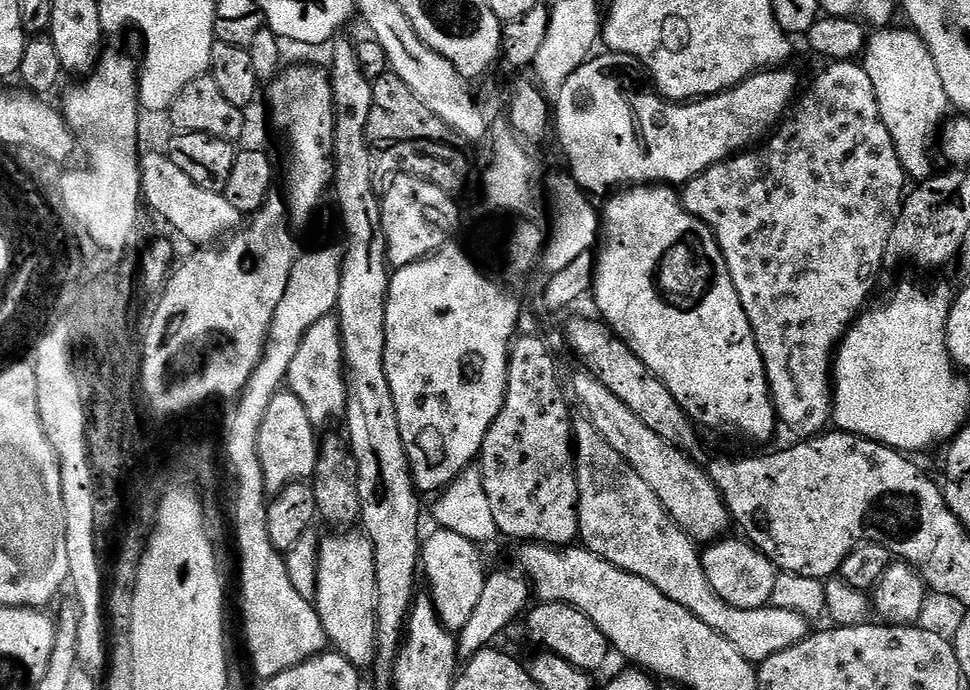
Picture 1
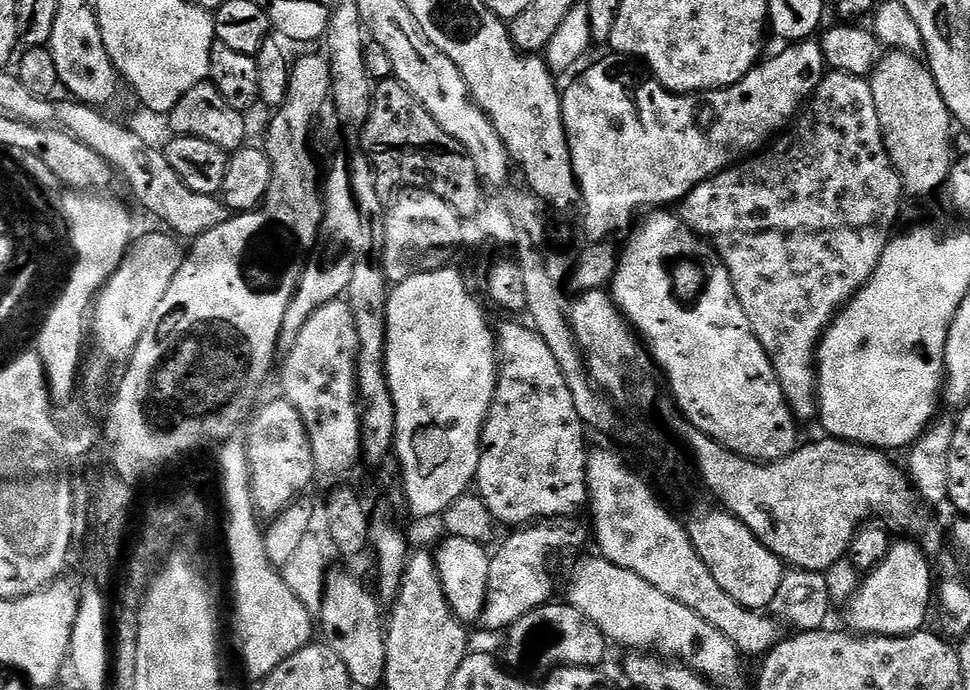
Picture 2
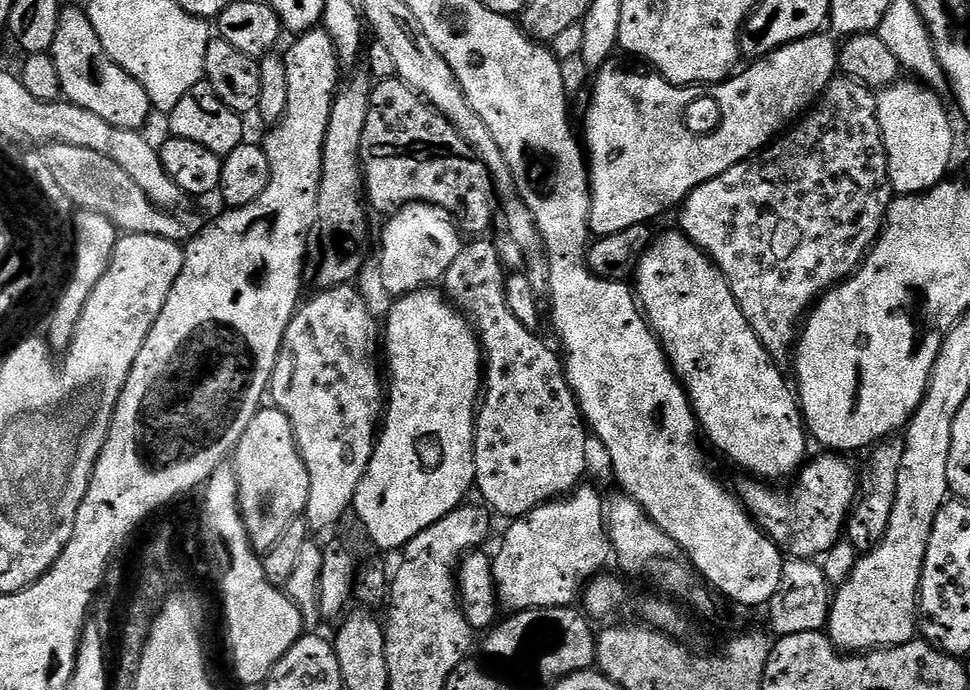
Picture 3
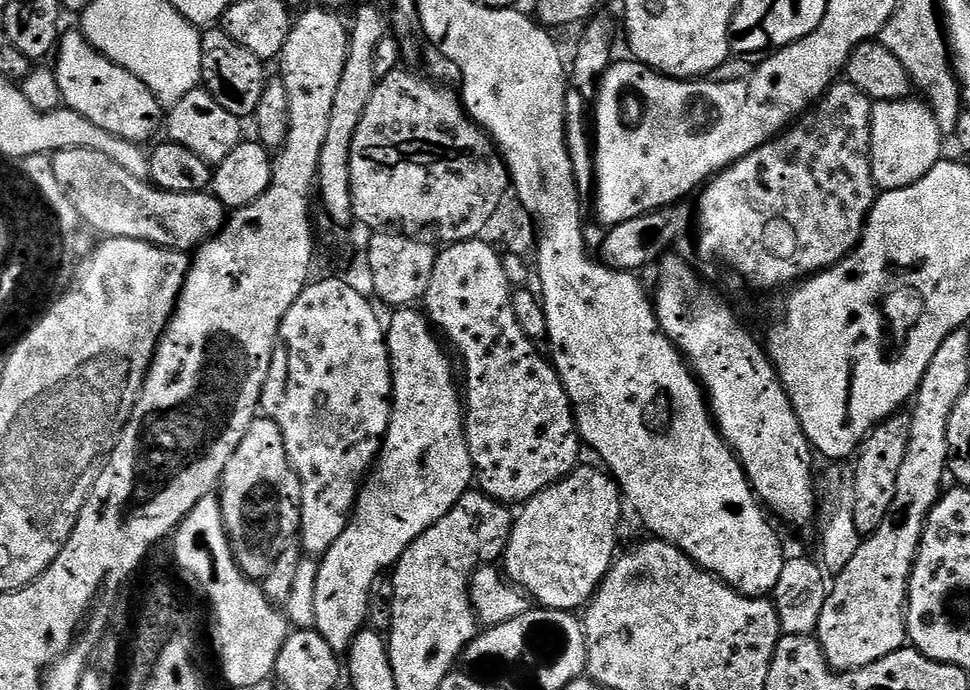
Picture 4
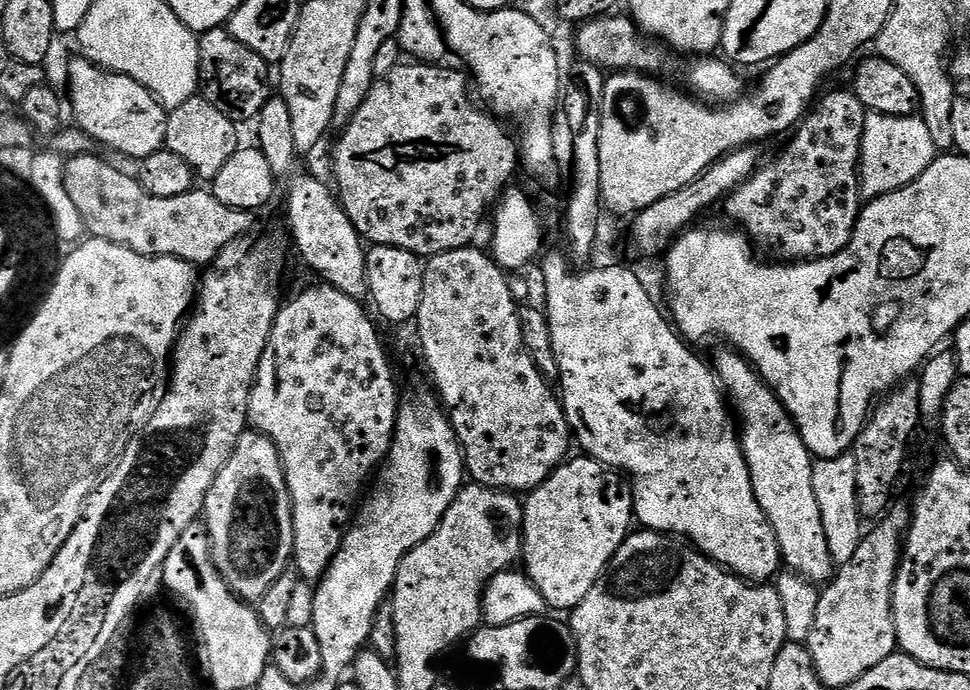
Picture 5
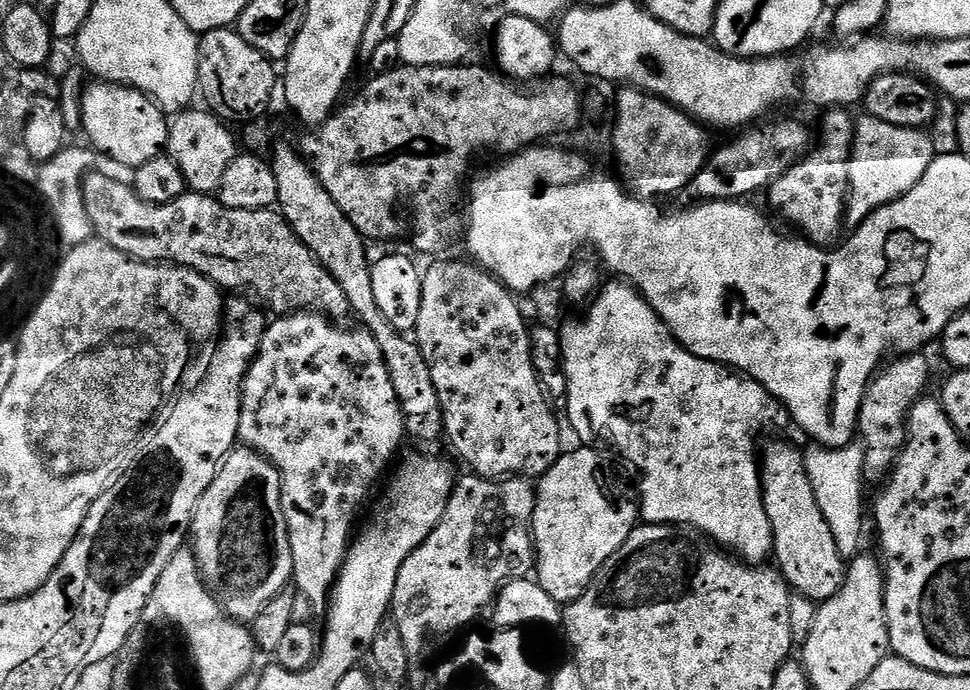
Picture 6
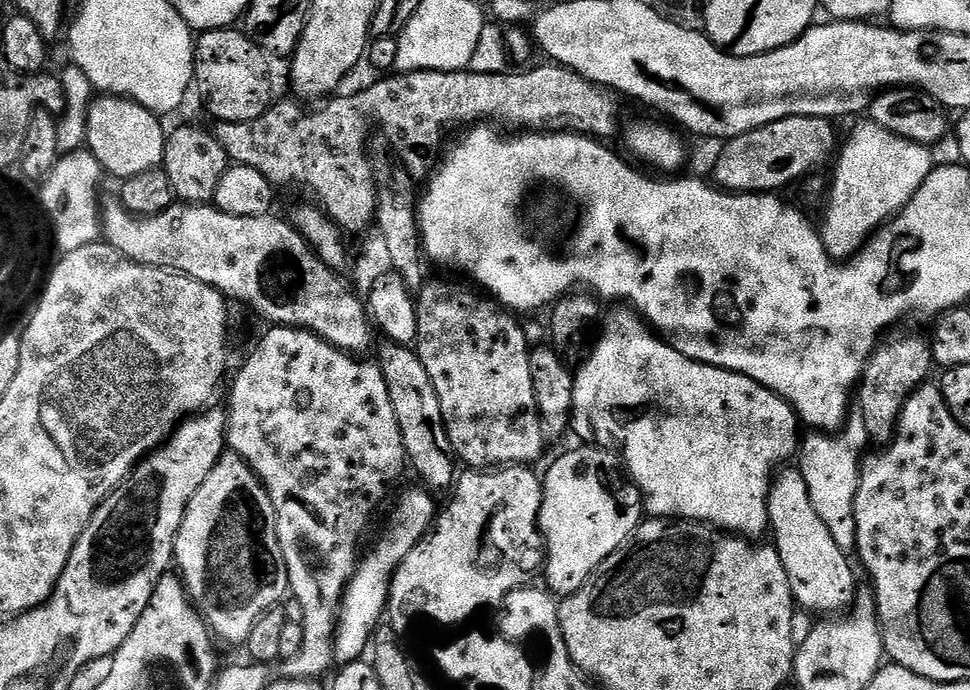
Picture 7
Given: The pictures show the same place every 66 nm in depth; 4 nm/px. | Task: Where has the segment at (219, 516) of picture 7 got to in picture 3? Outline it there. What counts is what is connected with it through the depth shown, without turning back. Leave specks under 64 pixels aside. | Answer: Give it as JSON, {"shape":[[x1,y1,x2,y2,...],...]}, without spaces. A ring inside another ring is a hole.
{"shape":[[275,406,261,407,254,418,250,418,246,434,242,434,236,444,235,460,240,517,244,520,252,547,261,554,267,554,282,534,286,534,289,526,307,513,310,498,310,474,286,413]]}

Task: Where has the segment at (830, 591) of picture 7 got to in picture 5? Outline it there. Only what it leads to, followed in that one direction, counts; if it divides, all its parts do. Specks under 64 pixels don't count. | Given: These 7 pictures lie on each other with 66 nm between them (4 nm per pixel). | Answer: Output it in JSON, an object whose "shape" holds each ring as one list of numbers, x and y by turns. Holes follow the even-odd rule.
{"shape":[[724,346,714,360,714,371,720,377,720,383,735,415,738,417,740,444,744,447,744,457,750,470,750,482,754,486,754,498,762,506,762,514,770,522,778,538,780,559,791,571,804,576,812,584,824,586,834,575,834,565,830,558,830,545,826,542,826,529,822,526,822,510,818,510,818,498,814,498,814,474,812,466,814,457,809,452,806,442,802,442,800,431,792,421,792,416,772,387,760,379,760,373,748,362,747,356,740,355,735,348]]}

